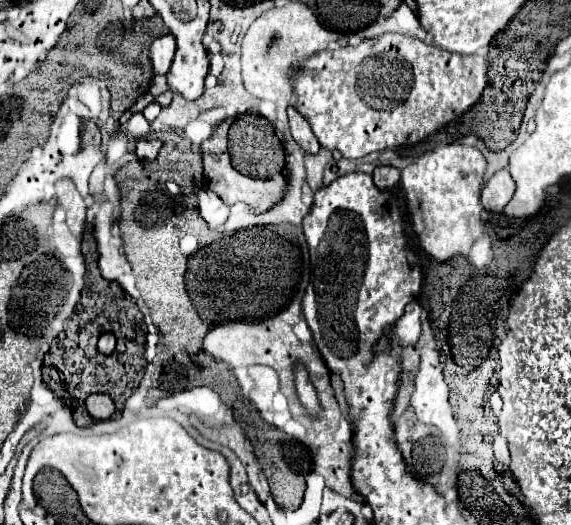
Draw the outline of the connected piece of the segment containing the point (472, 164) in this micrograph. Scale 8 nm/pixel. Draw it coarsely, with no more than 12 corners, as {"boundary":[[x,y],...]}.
{"boundary":[[449,144],[401,170],[431,258],[481,232],[483,154]]}

